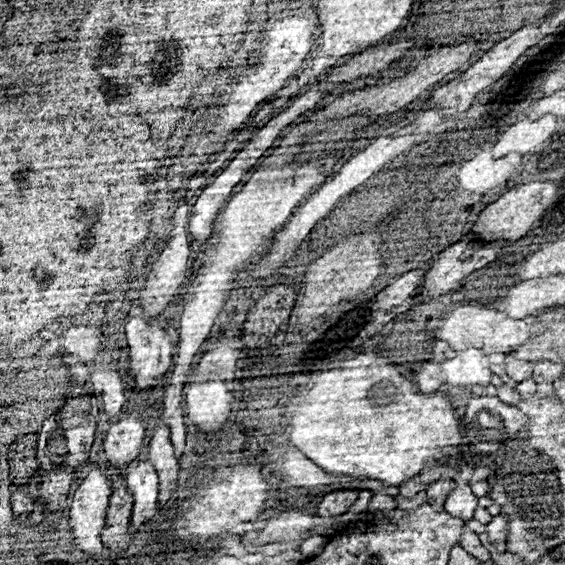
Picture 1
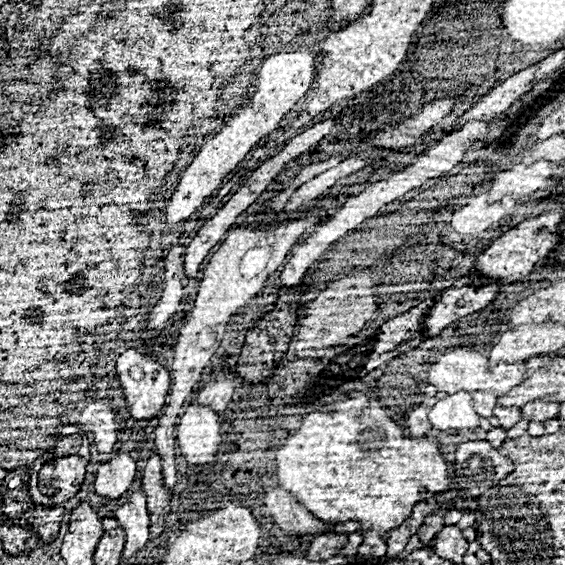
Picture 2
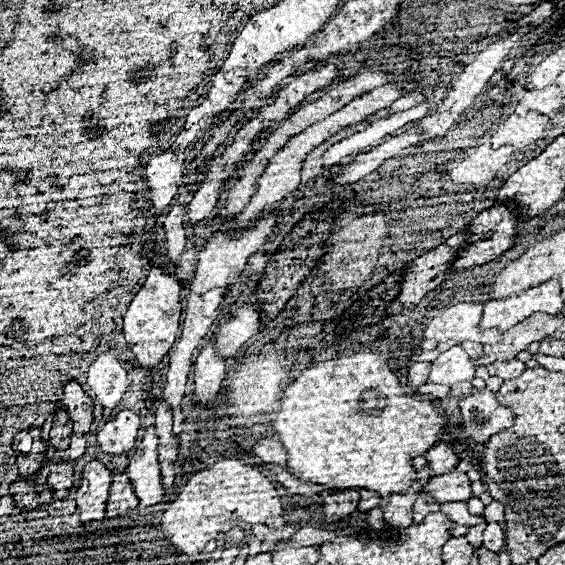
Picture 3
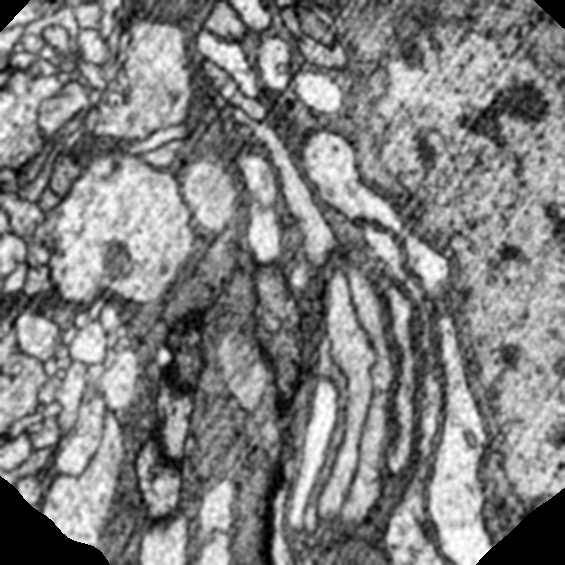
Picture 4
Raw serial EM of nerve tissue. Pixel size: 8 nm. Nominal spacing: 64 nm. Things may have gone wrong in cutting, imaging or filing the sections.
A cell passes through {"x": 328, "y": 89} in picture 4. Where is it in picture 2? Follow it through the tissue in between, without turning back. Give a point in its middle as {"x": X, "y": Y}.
{"x": 99, "y": 419}

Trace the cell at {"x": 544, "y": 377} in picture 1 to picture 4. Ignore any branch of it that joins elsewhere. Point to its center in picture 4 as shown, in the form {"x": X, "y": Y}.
{"x": 48, "y": 436}

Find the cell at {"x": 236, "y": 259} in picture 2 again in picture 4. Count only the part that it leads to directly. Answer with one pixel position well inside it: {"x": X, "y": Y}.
{"x": 319, "y": 242}

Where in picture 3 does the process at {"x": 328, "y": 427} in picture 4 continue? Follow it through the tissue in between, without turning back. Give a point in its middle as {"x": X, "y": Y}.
{"x": 377, "y": 131}

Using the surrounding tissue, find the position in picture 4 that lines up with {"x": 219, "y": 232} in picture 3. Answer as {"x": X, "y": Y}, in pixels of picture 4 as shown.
{"x": 345, "y": 271}

